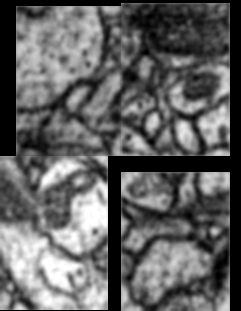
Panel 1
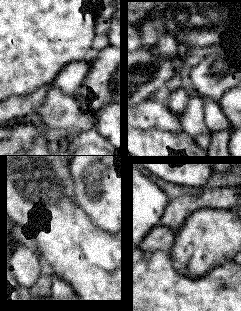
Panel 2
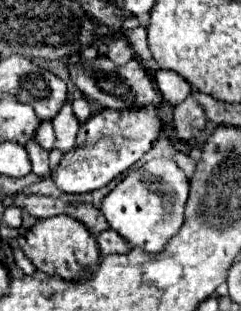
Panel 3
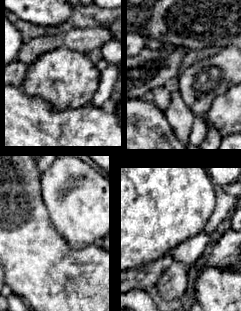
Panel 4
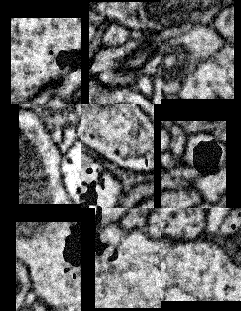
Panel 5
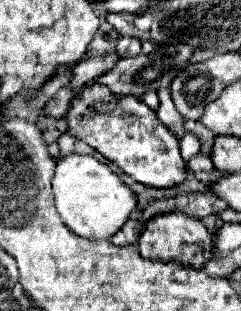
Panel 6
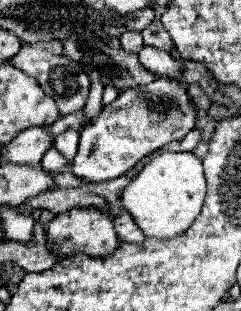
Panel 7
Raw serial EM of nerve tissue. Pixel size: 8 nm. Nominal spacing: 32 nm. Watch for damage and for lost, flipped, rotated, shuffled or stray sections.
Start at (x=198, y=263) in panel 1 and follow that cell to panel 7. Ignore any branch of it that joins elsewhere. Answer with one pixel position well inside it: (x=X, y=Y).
(x=91, y=232)

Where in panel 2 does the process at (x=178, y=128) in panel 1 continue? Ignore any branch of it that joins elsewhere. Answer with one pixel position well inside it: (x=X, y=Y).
(x=215, y=120)

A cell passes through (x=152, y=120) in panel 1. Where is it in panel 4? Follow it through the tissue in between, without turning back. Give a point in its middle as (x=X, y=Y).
(x=161, y=95)

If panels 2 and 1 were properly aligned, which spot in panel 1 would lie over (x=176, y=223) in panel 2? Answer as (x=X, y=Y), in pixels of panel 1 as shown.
(x=136, y=247)

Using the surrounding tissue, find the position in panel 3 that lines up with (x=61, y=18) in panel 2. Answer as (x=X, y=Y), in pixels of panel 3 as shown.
(x=182, y=29)

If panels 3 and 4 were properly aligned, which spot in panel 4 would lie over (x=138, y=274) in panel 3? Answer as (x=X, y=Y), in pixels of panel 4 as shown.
(x=90, y=274)

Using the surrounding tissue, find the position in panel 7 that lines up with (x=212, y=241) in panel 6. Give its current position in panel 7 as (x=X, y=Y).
(x=42, y=236)

